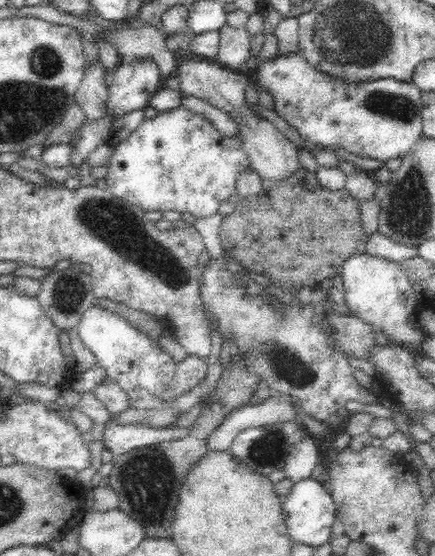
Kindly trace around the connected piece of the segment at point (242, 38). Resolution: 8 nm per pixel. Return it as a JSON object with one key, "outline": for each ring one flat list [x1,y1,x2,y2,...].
{"outline":[[224,24,219,30,219,50,214,57,216,64,226,64,228,69,243,67,251,55,251,37,246,28,234,28]]}

